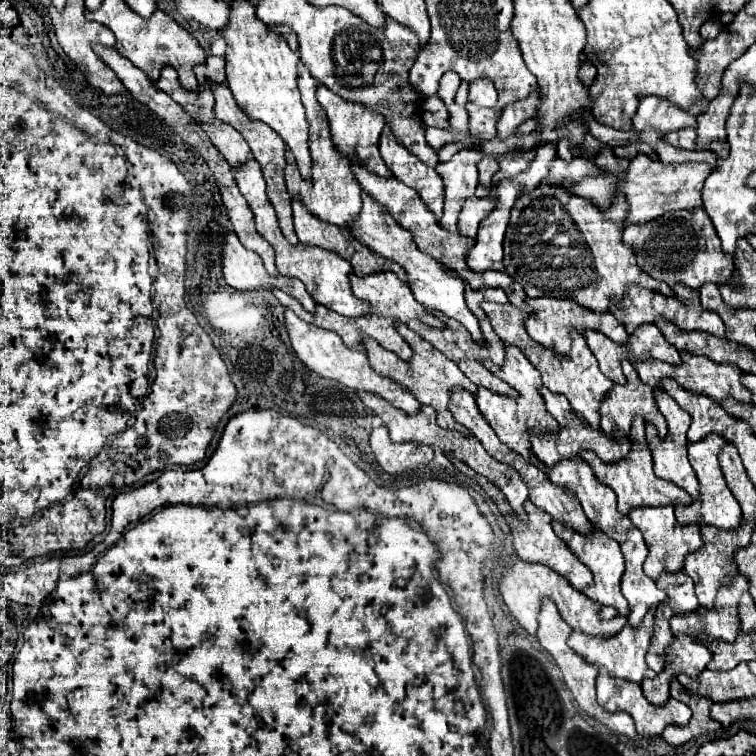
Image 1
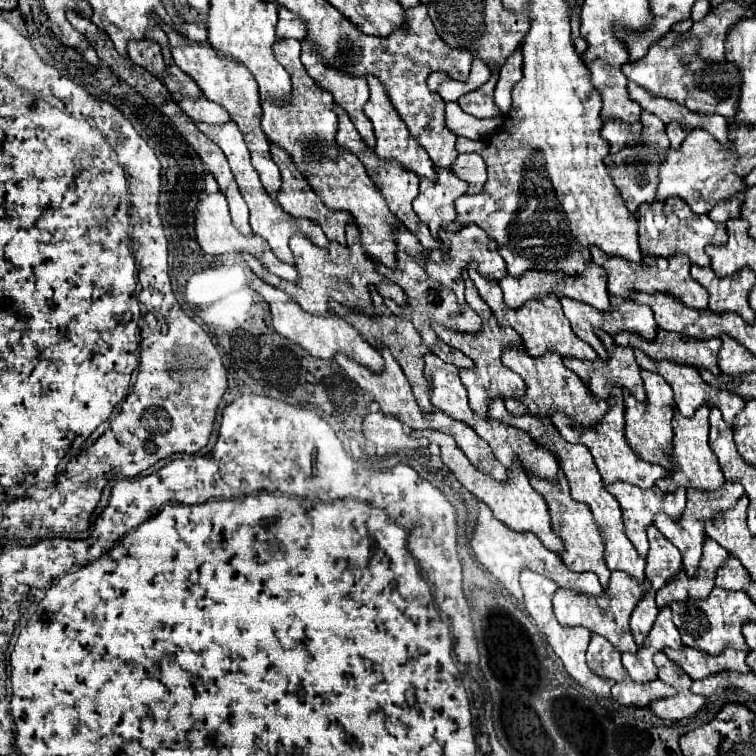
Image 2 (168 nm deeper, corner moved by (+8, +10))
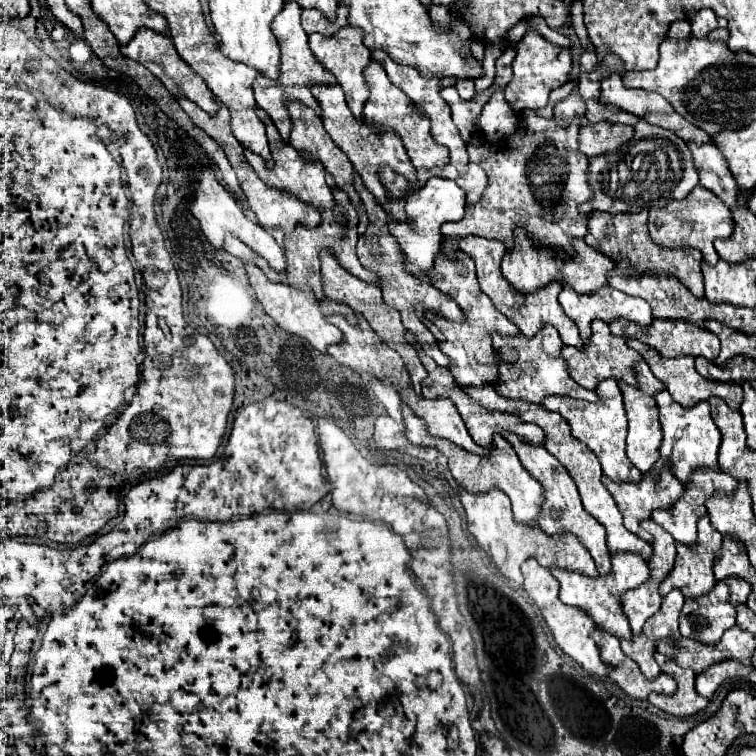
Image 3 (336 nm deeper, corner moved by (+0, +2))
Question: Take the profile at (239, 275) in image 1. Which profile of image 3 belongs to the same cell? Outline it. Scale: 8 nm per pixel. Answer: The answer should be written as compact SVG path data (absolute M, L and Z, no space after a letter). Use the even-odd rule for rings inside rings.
M204 169L200 173L200 181L196 185L196 197L194 197L194 203L190 207L192 215L200 221L200 229L204 231L206 239L212 243L214 249L222 249L224 247L224 237L230 233L230 235L236 235L240 241L244 241L252 251L256 251L260 257L264 257L272 269L276 271L284 271L286 269L286 257L284 257L284 251L282 247L274 241L274 237L264 231L256 221L252 221L250 217L244 215L242 207L238 205L236 197L232 197L230 191L226 191L214 177L212 171Z

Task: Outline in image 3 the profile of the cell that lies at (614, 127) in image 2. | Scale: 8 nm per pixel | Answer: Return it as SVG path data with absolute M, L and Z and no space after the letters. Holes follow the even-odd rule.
M588 123L580 129L580 151L588 153L588 157L604 155L616 151L624 141L630 141L634 133L632 125L622 123Z

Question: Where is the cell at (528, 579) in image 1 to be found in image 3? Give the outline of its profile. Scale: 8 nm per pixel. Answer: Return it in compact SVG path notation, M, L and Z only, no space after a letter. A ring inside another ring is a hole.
M492 489L484 495L474 495L468 491L460 491L460 501L466 509L466 517L468 517L468 531L474 535L474 539L478 541L478 545L486 551L486 555L490 557L492 565L510 581L514 581L518 587L522 587L524 577L520 573L520 567L524 561L528 559L536 559L542 567L552 569L554 565L560 569L568 569L568 571L576 571L582 573L586 577L598 577L600 573L594 567L592 557L588 555L588 551L580 545L580 541L570 535L570 533L562 533L562 535L546 535L542 533L542 529L530 529L526 525L518 525L512 517L512 509L510 509L510 499L498 491Z

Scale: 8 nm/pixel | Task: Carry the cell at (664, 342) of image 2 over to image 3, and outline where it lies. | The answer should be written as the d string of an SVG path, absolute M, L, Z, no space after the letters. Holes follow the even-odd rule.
M626 319L620 321L612 321L610 325L612 335L620 335L624 339L640 339L642 343L650 345L652 349L656 349L662 357L680 357L680 355L692 355L692 357L706 357L708 361L714 361L714 357L720 353L720 339L708 331L708 329L698 329L694 325L686 325L684 321L660 321L654 319L654 323L650 327L640 327L636 323L630 323Z

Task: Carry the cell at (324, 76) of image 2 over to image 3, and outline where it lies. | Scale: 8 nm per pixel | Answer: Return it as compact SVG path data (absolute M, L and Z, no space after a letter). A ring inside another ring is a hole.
M342 27L338 33L334 33L332 37L324 37L324 35L318 35L318 33L312 33L308 39L310 39L310 49L312 53L316 55L316 59L336 77L336 83L344 89L346 93L346 103L350 107L350 111L362 119L362 111L364 111L364 105L366 105L366 97L370 93L368 85L364 83L364 69L368 67L370 63L370 49L362 43L362 37L364 33L360 29L354 29L354 27Z

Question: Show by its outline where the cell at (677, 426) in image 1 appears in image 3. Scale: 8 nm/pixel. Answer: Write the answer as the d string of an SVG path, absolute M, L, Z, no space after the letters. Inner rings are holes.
M646 361L636 363L634 369L636 369L636 375L638 375L640 387L630 387L626 383L620 383L620 389L622 389L622 395L624 395L624 407L626 407L626 415L628 415L626 455L642 473L646 473L658 461L658 447L660 447L660 441L662 441L662 429L660 429L660 421L658 421L658 409L656 409L654 395L664 391L664 383L652 375Z

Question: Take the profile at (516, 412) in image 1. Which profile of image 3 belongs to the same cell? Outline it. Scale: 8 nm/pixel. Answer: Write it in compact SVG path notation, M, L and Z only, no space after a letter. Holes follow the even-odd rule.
M440 253L440 257L436 259L434 269L428 273L432 285L448 295L454 297L454 301L462 307L462 311L466 313L466 323L452 323L448 319L442 319L438 315L426 313L426 317L442 331L442 335L446 337L444 341L440 341L440 349L452 359L450 371L456 379L456 383L460 387L480 387L480 385L494 385L498 383L498 361L494 355L494 347L492 347L492 335L500 333L504 337L516 337L520 335L520 329L508 321L490 301L488 295L484 295L478 287L476 281L476 269L474 269L474 261L466 255L466 253L458 253L456 259L448 259L444 257L444 253Z

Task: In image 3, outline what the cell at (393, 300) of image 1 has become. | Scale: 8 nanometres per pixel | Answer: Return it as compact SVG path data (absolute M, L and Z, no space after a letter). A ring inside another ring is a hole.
M334 189L334 197L336 197L336 203L338 203L340 207L338 207L336 211L324 211L324 213L322 213L322 223L320 223L318 227L314 227L314 229L296 227L294 233L290 233L290 235L284 239L284 241L286 241L286 257L288 257L288 267L286 267L284 273L272 271L270 265L268 265L260 255L256 255L250 247L246 247L240 239L236 239L236 237L232 237L232 235L226 237L224 249L226 249L230 255L234 255L234 257L238 257L238 259L242 259L242 261L252 261L256 267L260 267L260 269L264 271L264 275L266 275L268 279L272 279L272 281L276 281L276 283L292 285L292 287L296 287L296 289L304 289L304 287L310 285L310 289L314 291L314 295L316 295L318 301L324 301L322 273L320 273L320 251L324 251L324 249L328 249L330 253L334 253L336 261L338 261L346 271L350 271L352 275L356 275L356 277L360 277L360 279L364 277L364 279L376 281L376 275L374 275L372 271L364 269L364 267L360 265L360 261L358 261L358 255L356 255L358 215L356 215L354 205L350 203L348 195L346 195L344 191L340 191L340 189ZM336 213L344 213L344 219L346 219L346 223L348 223L348 229L346 229L346 231L340 231L340 219L336 219Z

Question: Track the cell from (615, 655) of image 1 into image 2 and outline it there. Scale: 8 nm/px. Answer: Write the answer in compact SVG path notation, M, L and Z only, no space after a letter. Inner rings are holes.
M612 571L612 577L610 577L610 583L608 587L604 589L604 593L600 597L592 597L592 595L584 595L584 593L578 593L574 589L566 589L566 587L560 587L554 597L552 597L552 603L554 603L554 613L558 617L558 621L562 625L584 625L586 629L590 629L592 633L598 633L602 637L606 637L620 653L624 651L630 651L634 653L636 649L636 643L634 643L634 637L630 633L630 615L632 615L632 609L636 607L636 603L640 601L640 597L644 595L644 591L648 591L648 583L638 583L634 577L630 577L628 573L620 573L620 571Z

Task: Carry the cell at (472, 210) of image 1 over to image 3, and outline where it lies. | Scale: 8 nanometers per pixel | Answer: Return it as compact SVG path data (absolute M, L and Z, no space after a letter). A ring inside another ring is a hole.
M572 91L562 101L556 103L552 117L542 117L534 109L524 109L520 113L520 125L516 133L504 141L490 143L490 141L474 141L468 143L468 155L470 161L476 165L482 165L482 169L488 175L488 187L482 195L482 199L476 205L466 205L466 215L458 223L444 223L442 235L458 235L458 237L484 237L484 239L496 239L506 245L508 251L512 251L514 245L514 229L524 229L530 237L530 241L536 247L546 249L546 245L554 251L564 251L572 257L572 241L584 239L588 233L588 217L578 211L578 207L592 197L592 187L588 181L588 157L580 153L578 149L578 131L586 123L586 101Z

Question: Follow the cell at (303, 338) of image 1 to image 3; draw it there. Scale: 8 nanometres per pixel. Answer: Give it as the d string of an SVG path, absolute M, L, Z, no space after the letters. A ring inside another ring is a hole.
M246 263L246 269L248 269L250 285L254 287L256 297L262 303L264 311L276 323L280 323L280 327L284 327L284 331L288 331L292 335L298 335L298 337L304 337L320 353L326 353L326 349L330 345L336 345L336 343L340 343L344 339L344 333L336 325L326 321L326 317L320 311L320 305L318 305L316 297L312 295L312 291L298 291L298 289L288 287L288 285L276 285L272 281L268 281L268 277L252 263Z

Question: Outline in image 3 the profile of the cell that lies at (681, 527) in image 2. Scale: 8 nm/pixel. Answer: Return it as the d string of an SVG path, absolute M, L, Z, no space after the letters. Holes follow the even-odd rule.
M698 469L696 473L692 473L688 485L684 485L686 491L684 491L684 497L680 497L680 501L676 501L676 505L668 511L654 511L652 513L652 521L656 521L660 527L664 527L678 543L682 545L696 545L696 523L698 519L706 513L706 499L712 497L714 493L720 493L720 495L732 495L736 489L738 489L738 481L726 473L716 473L712 469Z

